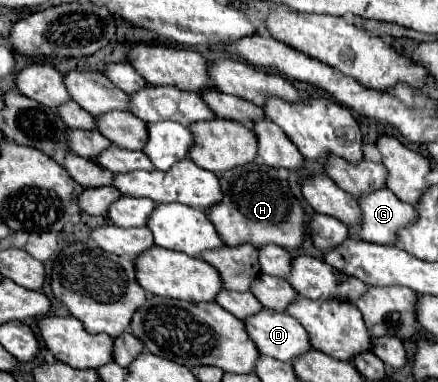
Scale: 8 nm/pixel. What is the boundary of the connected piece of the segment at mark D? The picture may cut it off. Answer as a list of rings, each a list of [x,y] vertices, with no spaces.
[[[263,308],[253,318],[247,318],[245,326],[259,352],[265,356],[293,362],[295,358],[313,350],[305,328],[285,312]]]

